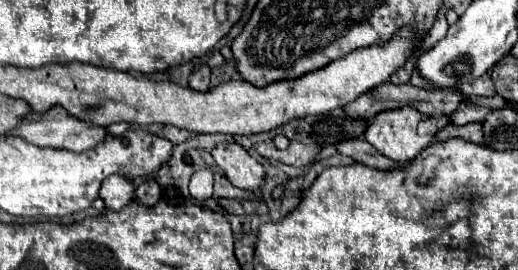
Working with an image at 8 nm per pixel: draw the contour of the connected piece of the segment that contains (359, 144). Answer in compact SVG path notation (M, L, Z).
M358 138L358 140L346 140L336 144L336 150L344 156L354 158L360 164L366 164L370 168L384 168L384 170L392 170L392 168L400 168L400 164L388 160L386 156L382 156L370 142Z

